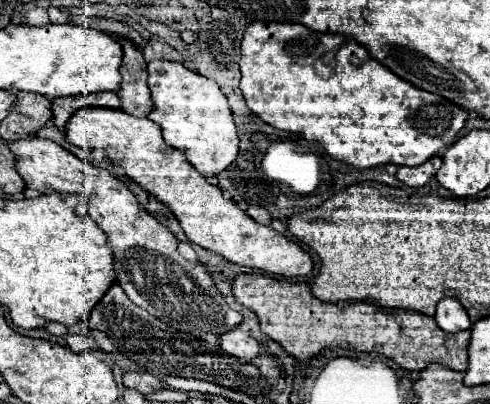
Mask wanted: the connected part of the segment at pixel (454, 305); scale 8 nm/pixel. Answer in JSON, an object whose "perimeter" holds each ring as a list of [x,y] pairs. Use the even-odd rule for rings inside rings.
{"perimeter":[[[444,298],[438,302],[434,320],[446,332],[460,332],[460,330],[468,330],[472,326],[466,310],[454,298]]]}

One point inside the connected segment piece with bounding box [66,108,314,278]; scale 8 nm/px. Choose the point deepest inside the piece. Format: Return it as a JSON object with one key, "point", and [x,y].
{"point":[210,220]}

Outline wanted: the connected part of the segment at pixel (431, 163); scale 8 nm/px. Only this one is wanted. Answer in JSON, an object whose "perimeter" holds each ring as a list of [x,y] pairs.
{"perimeter":[[[432,156],[430,160],[426,160],[424,164],[420,164],[420,166],[414,166],[414,168],[410,168],[410,166],[400,166],[398,170],[396,170],[396,178],[400,180],[400,182],[404,182],[406,186],[410,186],[410,188],[420,188],[420,186],[424,186],[434,174],[436,174],[436,170],[442,166],[442,160],[440,160],[440,156]]]}

